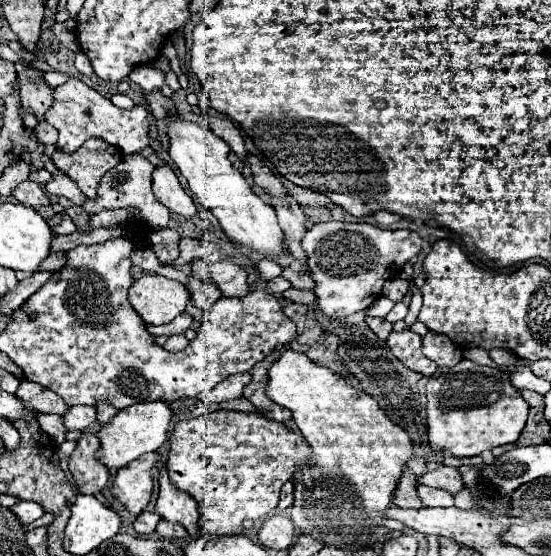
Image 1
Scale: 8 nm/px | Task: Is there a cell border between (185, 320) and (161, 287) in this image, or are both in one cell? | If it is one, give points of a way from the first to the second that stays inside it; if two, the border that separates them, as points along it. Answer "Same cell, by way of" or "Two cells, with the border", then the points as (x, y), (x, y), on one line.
Two cells, with the border (146, 324), (157, 326), (165, 325), (170, 323), (170, 321), (172, 321), (172, 319), (175, 319), (178, 315), (185, 313)

